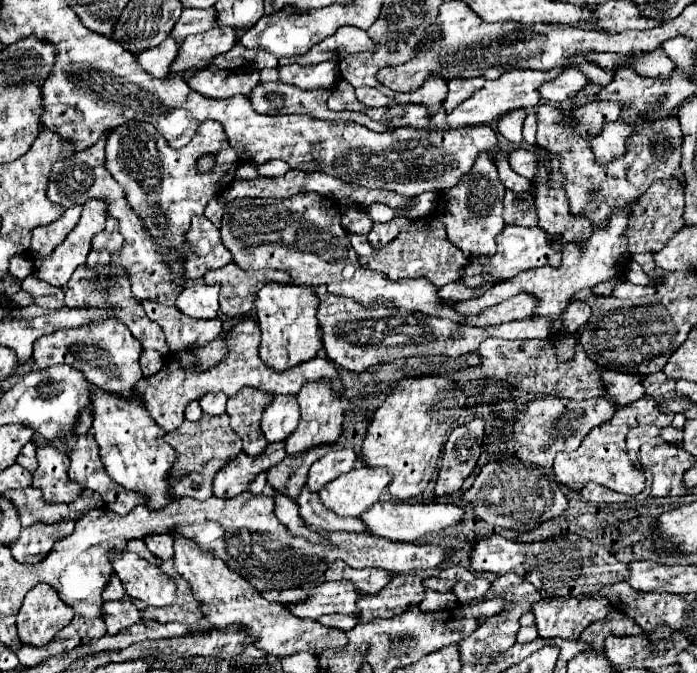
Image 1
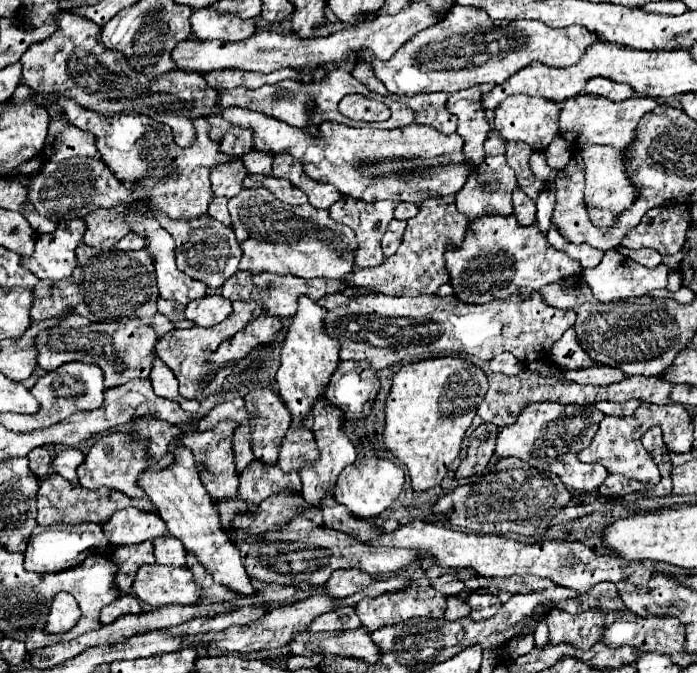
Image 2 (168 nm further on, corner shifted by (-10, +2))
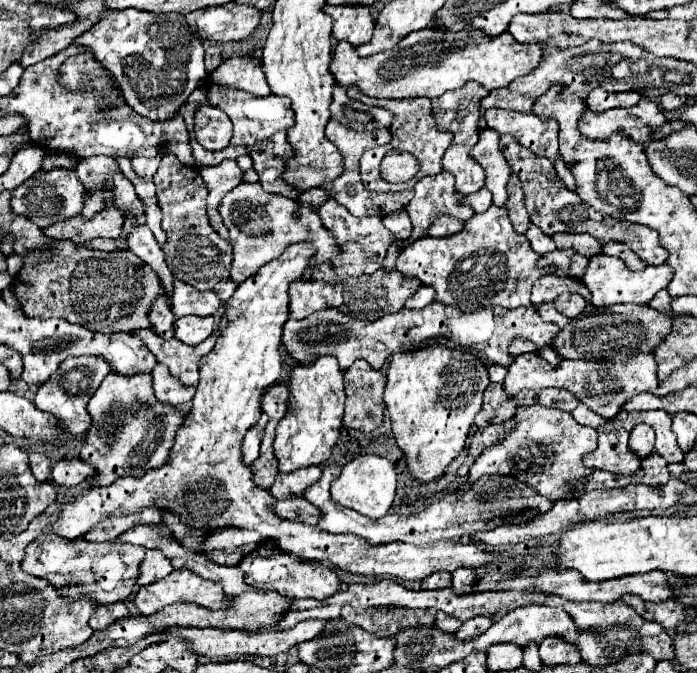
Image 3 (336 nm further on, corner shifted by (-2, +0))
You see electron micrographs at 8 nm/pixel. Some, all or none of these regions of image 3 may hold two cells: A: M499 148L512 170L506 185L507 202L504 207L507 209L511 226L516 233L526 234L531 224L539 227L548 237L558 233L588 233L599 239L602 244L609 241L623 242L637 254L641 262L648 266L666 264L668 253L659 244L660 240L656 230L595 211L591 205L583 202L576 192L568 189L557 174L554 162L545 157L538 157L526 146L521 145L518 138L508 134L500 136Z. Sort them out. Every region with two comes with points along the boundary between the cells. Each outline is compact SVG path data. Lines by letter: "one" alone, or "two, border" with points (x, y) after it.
A: two, border (512, 172), (519, 181), (527, 214), (532, 223)

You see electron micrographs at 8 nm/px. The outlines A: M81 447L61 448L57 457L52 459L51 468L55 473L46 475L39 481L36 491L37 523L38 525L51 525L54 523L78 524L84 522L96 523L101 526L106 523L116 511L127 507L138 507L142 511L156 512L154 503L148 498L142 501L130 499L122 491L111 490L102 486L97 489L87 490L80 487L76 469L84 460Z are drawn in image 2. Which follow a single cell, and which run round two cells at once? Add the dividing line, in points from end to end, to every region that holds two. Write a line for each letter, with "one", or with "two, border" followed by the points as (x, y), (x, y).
A: two, border (55, 473), (57, 472), (74, 486), (79, 487)

